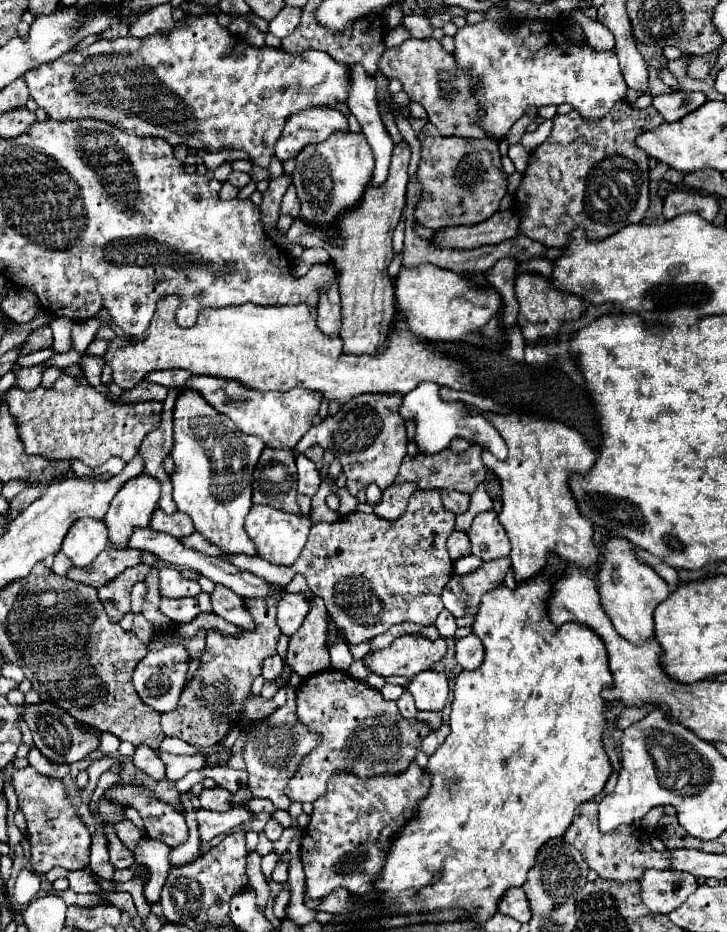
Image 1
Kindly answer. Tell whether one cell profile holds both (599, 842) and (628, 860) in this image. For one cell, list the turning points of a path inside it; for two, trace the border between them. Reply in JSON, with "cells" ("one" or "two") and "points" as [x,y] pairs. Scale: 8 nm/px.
{"cells":"one","points":[[616,859]]}

